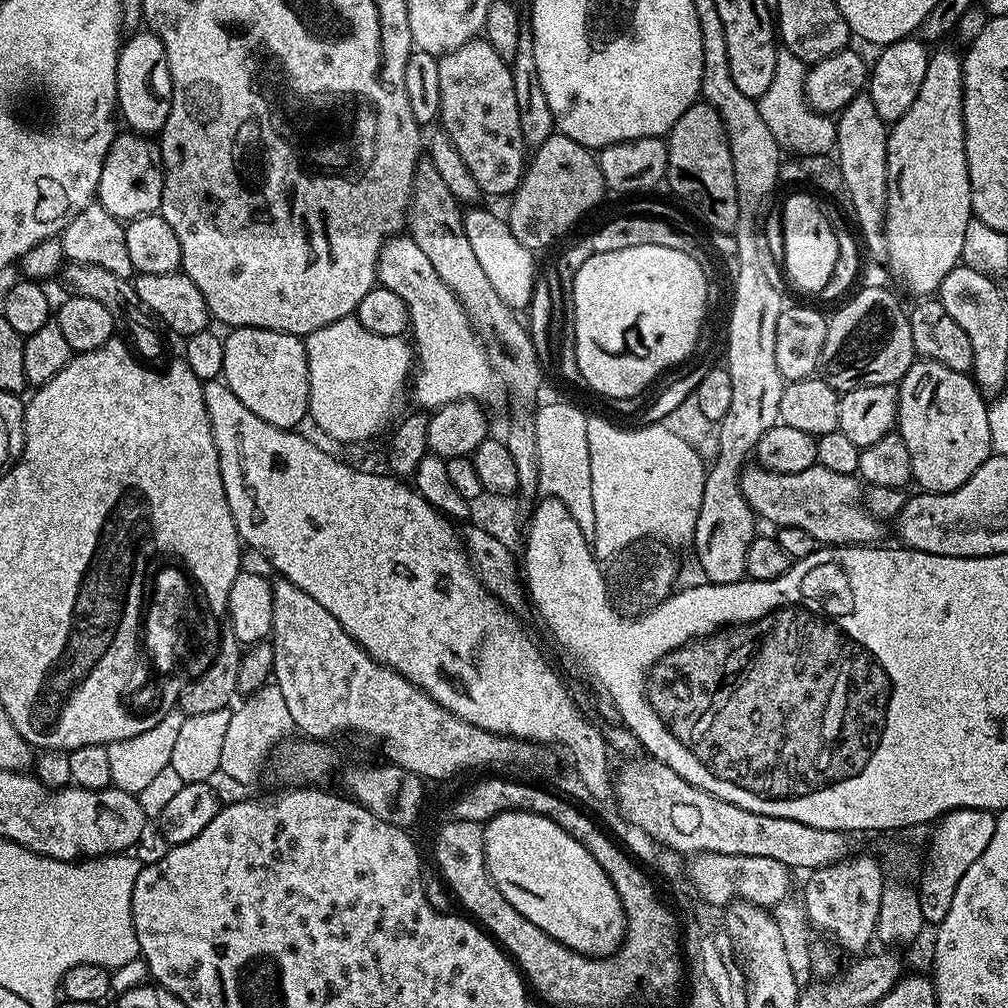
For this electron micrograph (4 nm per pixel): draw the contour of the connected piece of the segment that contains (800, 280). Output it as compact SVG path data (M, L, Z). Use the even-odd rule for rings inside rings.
M796 192L784 200L782 213L785 256L782 269L798 291L819 294L834 274L834 266L838 262L838 238L834 238L829 213L824 213L815 200L817 197L812 196Z

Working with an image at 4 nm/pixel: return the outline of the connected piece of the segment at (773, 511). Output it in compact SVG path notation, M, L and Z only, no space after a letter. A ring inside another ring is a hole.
M817 463L797 472L750 467L740 473L740 489L761 521L769 520L776 528L799 526L824 546L868 546L879 541L881 521L864 507L862 484L855 475L832 473Z

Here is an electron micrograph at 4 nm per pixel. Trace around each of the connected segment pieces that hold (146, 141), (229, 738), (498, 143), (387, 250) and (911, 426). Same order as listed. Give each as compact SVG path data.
M121 131L102 166L102 178L99 188L96 189L96 200L103 208L110 210L114 218L127 222L140 216L159 213L163 189L164 173L159 143L139 132Z
M275 684L264 685L247 695L244 700L232 711L229 729L226 730L222 745L219 773L240 784L250 784L257 780L258 772L263 768L270 750L273 751L276 743L291 735L289 732L295 729L295 724L287 709L286 698Z
M477 38L458 50L439 57L438 83L442 90L439 123L448 141L462 154L474 174L481 193L511 197L526 167L526 145L522 122L518 122L518 102L514 98L514 78L509 61L502 59L490 42Z
M407 234L391 236L380 251L380 257L376 263L376 279L379 287L394 290L394 294L398 294L398 298L402 298L402 302L406 302L410 340L414 345L416 367L410 380L410 388L412 384L412 396L420 403L417 405L421 409L435 410L444 404L459 400L479 402L484 405L492 404L495 400L503 401L505 399L506 393L500 379L496 377L496 371L488 365L488 352L485 345L472 328L472 323L462 302L458 302L454 290L450 290L450 286L446 286L446 282L442 282L442 278L438 278L438 273L434 271L434 266L430 266L426 254L422 254L418 242L414 242L412 237Z
M917 359L907 374L898 381L896 393L896 428L910 450L913 481L926 492L953 492L958 490L993 455L990 442L988 404L975 380L967 372L950 370L933 360Z

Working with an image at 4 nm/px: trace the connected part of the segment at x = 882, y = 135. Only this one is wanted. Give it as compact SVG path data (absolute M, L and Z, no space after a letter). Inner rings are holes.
M858 94L835 117L836 144L834 159L842 170L846 200L852 203L856 215L855 227L864 235L863 243L874 251L883 253L884 207L888 197L888 134L889 125L874 110L874 102L867 94Z

